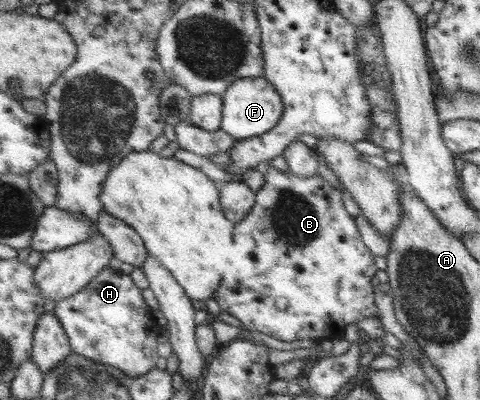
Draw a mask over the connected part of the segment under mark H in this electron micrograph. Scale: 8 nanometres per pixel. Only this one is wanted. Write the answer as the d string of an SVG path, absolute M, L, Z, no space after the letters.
M108 267L78 294L56 302L53 311L67 332L73 353L119 369L128 377L145 376L157 368L158 332L163 329L148 316L150 308L143 290L134 284L130 274Z

